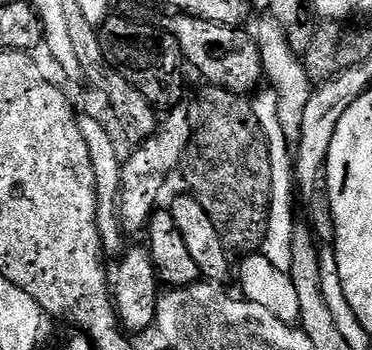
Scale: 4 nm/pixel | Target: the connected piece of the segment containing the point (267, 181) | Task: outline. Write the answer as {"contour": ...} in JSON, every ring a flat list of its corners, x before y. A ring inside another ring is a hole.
{"contour":[[207,84,206,89,202,89,198,93,198,98,195,99,194,105,189,106,190,111,190,127,192,130,192,140,189,150,184,158,184,170,186,169,186,185,191,194,197,197,200,207,204,207,204,211,208,211,208,219,212,219,212,223,216,223,216,231,220,235,220,239,226,244,227,250,238,252,238,255,249,255,257,253,261,250,264,243,264,235,268,235,268,215,270,214,270,199,274,196,272,191,272,163,268,160,270,156,269,145,266,142,266,137,263,135,260,123,254,114,253,104,243,94,233,93,232,91,224,91,220,87],[223,169,226,173,231,173,234,178,226,177,223,181,197,181,198,176,206,177,209,173,218,173]]}

